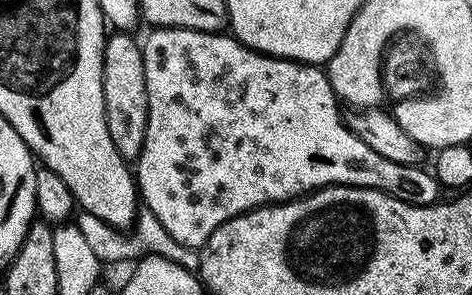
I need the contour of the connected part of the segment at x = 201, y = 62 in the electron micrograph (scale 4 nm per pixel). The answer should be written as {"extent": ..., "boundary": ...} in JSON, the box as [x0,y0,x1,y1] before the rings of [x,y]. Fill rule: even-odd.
{"extent":[134,28,442,250],"boundary":[[[153,28],[147,33],[148,37],[143,37],[142,47],[144,49],[144,69],[146,70],[146,98],[148,99],[148,125],[146,126],[146,142],[144,148],[140,151],[140,155],[134,164],[134,175],[136,178],[136,186],[138,189],[139,199],[142,201],[143,207],[147,211],[154,214],[154,218],[158,218],[158,222],[162,222],[162,226],[166,230],[166,234],[170,234],[170,238],[174,238],[174,242],[178,242],[187,248],[195,248],[197,250],[203,248],[204,243],[210,238],[210,234],[214,234],[214,230],[218,230],[218,226],[222,226],[222,222],[230,222],[230,218],[241,216],[243,212],[253,212],[256,208],[262,208],[266,204],[283,204],[286,200],[294,200],[297,196],[303,196],[310,192],[315,192],[318,188],[327,188],[333,184],[350,184],[354,188],[377,188],[379,192],[390,194],[394,198],[398,198],[407,204],[414,206],[426,206],[427,204],[435,204],[441,199],[442,185],[431,171],[427,172],[424,166],[402,166],[398,162],[390,162],[390,158],[382,158],[382,154],[374,154],[374,150],[370,150],[370,146],[366,146],[366,142],[362,142],[362,138],[358,138],[351,130],[348,129],[345,117],[340,116],[341,105],[338,103],[336,91],[330,86],[328,81],[328,73],[323,67],[314,64],[299,64],[296,60],[283,60],[280,56],[267,56],[264,52],[255,52],[253,48],[247,48],[245,44],[241,44],[235,36],[231,34],[221,34],[219,32],[199,32],[198,30],[186,30],[185,28]]]}

